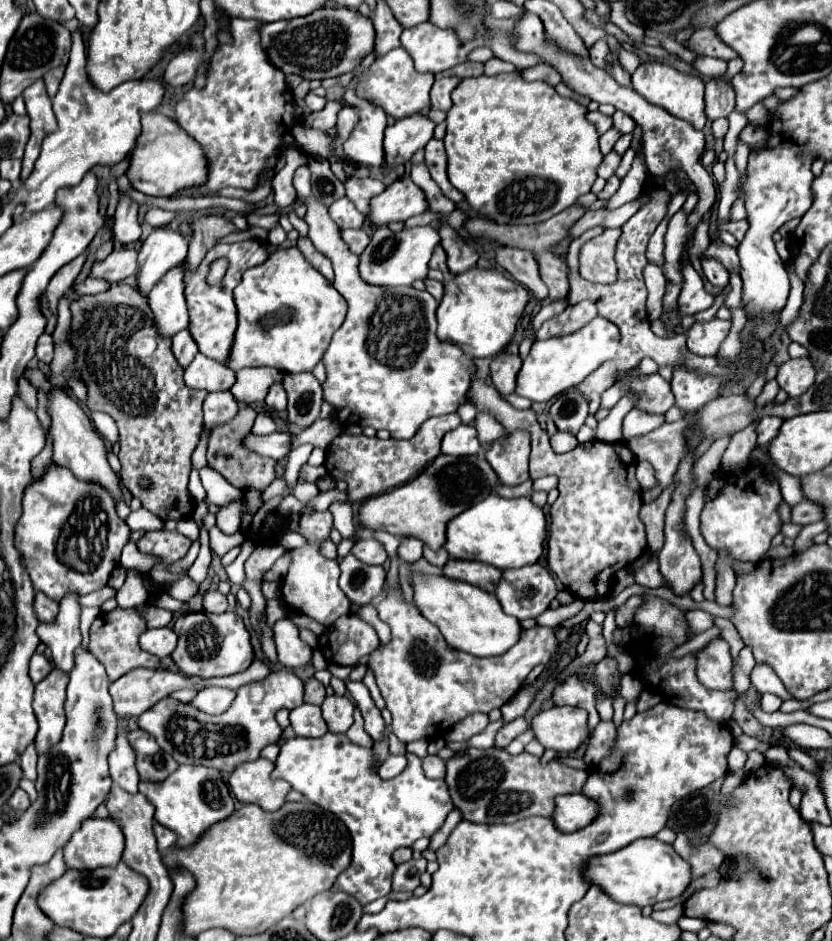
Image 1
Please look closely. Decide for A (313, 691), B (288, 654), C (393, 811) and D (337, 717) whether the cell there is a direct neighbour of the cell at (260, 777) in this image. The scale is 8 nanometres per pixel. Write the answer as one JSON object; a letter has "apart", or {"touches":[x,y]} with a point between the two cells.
{"A":"apart","B":"apart","C":{"touches":[279,778]},"D":"apart"}

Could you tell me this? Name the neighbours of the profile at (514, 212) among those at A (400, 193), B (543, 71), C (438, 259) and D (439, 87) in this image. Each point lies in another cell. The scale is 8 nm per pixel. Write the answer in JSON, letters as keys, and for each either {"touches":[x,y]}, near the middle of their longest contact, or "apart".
{"A":"apart","B":{"touches":[535,80]},"C":"apart","D":{"touches":[450,96]}}

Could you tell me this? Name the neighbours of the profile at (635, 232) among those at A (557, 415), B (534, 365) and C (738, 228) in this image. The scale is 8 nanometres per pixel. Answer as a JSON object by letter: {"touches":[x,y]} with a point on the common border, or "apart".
{"A":{"touches":[585,397]},"B":{"touches":[609,358]},"C":"apart"}

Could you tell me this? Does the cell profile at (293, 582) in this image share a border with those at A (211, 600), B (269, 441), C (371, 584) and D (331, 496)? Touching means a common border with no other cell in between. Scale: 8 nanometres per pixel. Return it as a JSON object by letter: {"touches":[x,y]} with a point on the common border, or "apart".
{"A":"apart","B":"apart","C":{"touches":[340,587]},"D":{"touches":[320,512]}}

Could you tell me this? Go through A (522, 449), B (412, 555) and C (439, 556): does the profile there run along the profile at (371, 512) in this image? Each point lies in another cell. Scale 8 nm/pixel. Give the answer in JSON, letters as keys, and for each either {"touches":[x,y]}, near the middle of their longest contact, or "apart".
{"A":{"touches":[493,469]},"B":{"touches":[414,537]},"C":{"touches":[431,548]}}

